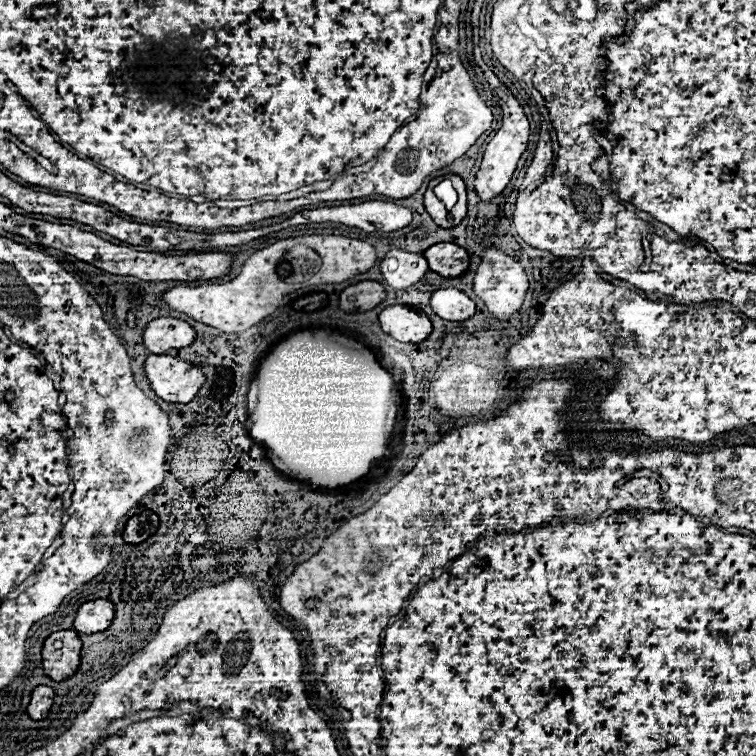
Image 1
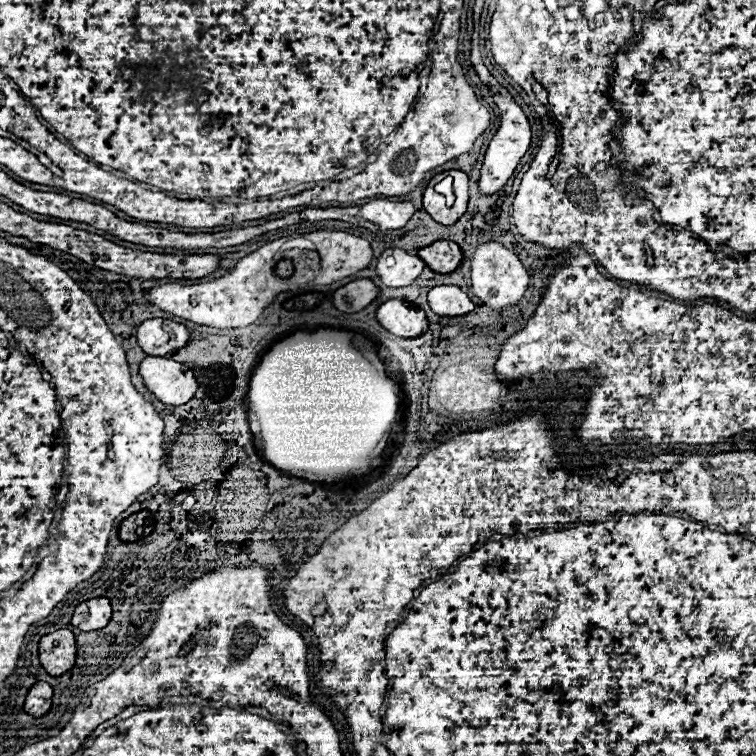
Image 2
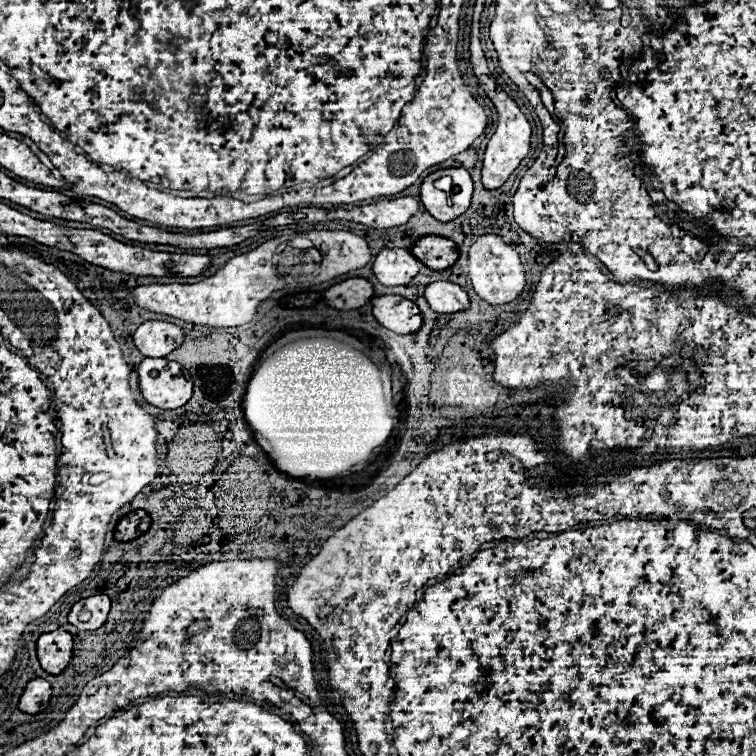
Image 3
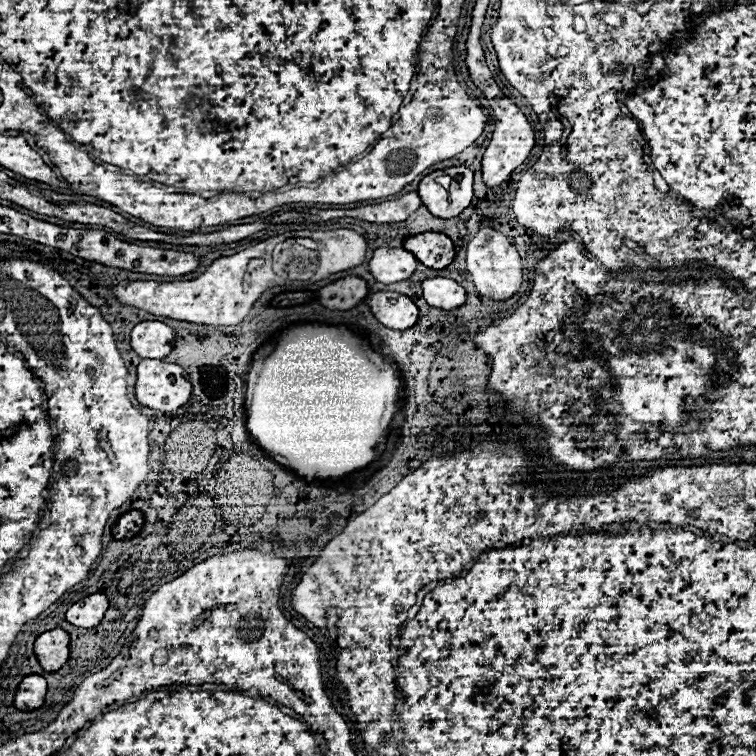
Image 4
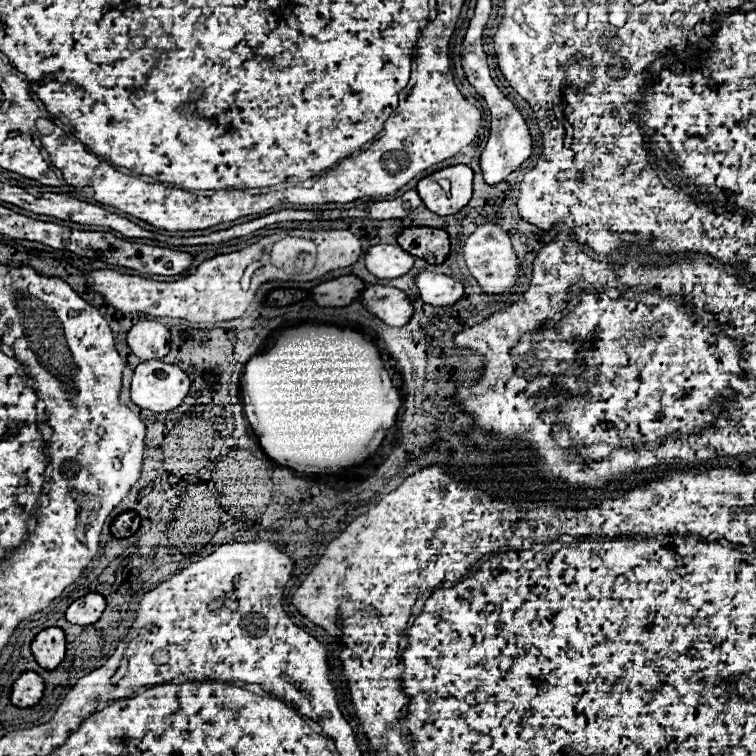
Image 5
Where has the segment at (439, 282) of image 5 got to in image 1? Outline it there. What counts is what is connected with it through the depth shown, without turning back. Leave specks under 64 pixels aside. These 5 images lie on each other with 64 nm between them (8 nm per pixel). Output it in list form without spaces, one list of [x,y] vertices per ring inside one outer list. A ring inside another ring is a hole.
[[[456,288],[436,290],[432,294],[430,306],[440,318],[450,320],[450,322],[464,322],[464,320],[472,318],[476,312],[476,304],[464,292],[456,290]]]

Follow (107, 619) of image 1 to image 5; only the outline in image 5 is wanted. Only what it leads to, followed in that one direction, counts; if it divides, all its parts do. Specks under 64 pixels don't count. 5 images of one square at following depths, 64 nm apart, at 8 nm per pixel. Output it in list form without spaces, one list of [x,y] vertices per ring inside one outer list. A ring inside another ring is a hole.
[[[86,594],[78,600],[74,600],[68,610],[66,610],[66,620],[70,624],[78,624],[78,626],[90,626],[96,624],[102,616],[102,612],[106,610],[106,600],[102,594]]]

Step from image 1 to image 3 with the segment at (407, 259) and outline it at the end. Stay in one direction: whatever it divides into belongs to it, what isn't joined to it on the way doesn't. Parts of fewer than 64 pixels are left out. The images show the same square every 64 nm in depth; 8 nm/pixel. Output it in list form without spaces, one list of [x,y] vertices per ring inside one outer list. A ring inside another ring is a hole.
[[[384,248],[372,266],[376,278],[384,286],[404,286],[418,274],[420,268],[422,262],[404,248]]]

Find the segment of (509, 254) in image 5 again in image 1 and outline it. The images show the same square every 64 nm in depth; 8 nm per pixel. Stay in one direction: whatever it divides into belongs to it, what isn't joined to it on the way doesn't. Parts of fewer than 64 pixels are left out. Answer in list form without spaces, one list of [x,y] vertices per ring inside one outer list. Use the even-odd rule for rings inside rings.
[[[488,248],[482,256],[482,262],[480,262],[478,270],[476,270],[474,292],[480,300],[484,300],[490,314],[496,320],[510,320],[512,314],[516,314],[522,308],[526,290],[528,290],[528,278],[526,278],[524,268],[514,258],[510,258],[508,254],[500,252],[496,248]]]

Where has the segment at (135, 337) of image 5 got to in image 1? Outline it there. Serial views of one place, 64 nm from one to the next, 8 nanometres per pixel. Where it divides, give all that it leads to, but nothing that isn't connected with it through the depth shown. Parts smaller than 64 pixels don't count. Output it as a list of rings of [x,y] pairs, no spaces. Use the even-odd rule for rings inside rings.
[[[156,318],[144,328],[144,346],[152,354],[166,354],[170,348],[186,348],[196,340],[196,332],[184,320]]]

